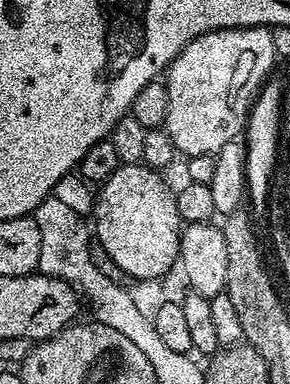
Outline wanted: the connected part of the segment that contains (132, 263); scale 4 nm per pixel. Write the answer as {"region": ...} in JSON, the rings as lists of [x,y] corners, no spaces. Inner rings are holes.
{"region":[[[125,163],[113,173],[113,177],[109,177],[98,188],[99,200],[95,203],[95,223],[93,219],[93,235],[97,240],[98,246],[113,262],[123,270],[124,274],[130,279],[159,279],[172,266],[173,268],[179,261],[179,236],[181,234],[181,220],[177,213],[177,201],[175,200],[175,191],[167,188],[167,183],[162,179],[160,172],[154,167],[148,167],[143,163]]]}

